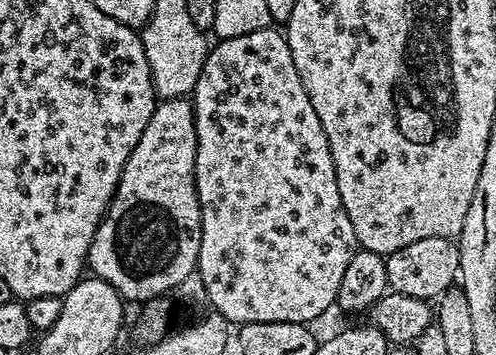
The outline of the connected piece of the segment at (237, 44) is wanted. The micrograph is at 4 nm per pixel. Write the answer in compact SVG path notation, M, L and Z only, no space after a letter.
M276 27L250 31L250 35L238 35L237 37L226 37L217 40L208 50L208 58L202 67L202 75L198 75L198 83L190 94L192 110L196 116L196 190L200 200L200 214L202 215L202 239L200 240L200 259L198 270L201 273L202 283L205 284L204 297L213 305L211 307L217 314L224 317L224 320L233 326L239 327L250 323L298 323L308 325L316 321L329 308L336 304L338 286L342 283L342 275L346 272L346 267L350 263L352 254L356 252L356 232L350 223L350 215L346 215L346 207L342 207L342 195L338 195L338 175L334 171L334 159L330 155L330 143L326 139L326 131L322 131L322 122L318 119L318 114L314 111L314 103L310 103L310 95L306 95L306 87L302 87L302 79L298 75L298 67L294 67L294 55L290 55L287 36L280 33Z

